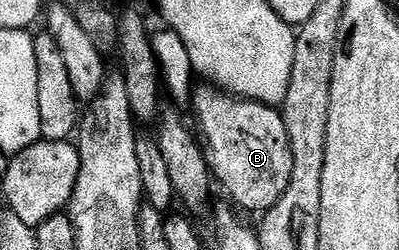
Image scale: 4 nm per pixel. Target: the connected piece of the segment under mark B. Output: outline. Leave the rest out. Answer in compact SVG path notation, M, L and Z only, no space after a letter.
M201 86L192 93L191 109L197 115L196 131L200 143L205 150L205 161L209 164L212 179L225 187L225 192L234 200L238 209L246 208L249 212L264 214L287 190L291 182L291 142L287 138L287 126L283 122L280 111L268 104L259 104L255 100L243 100L239 96L231 96L212 86Z

